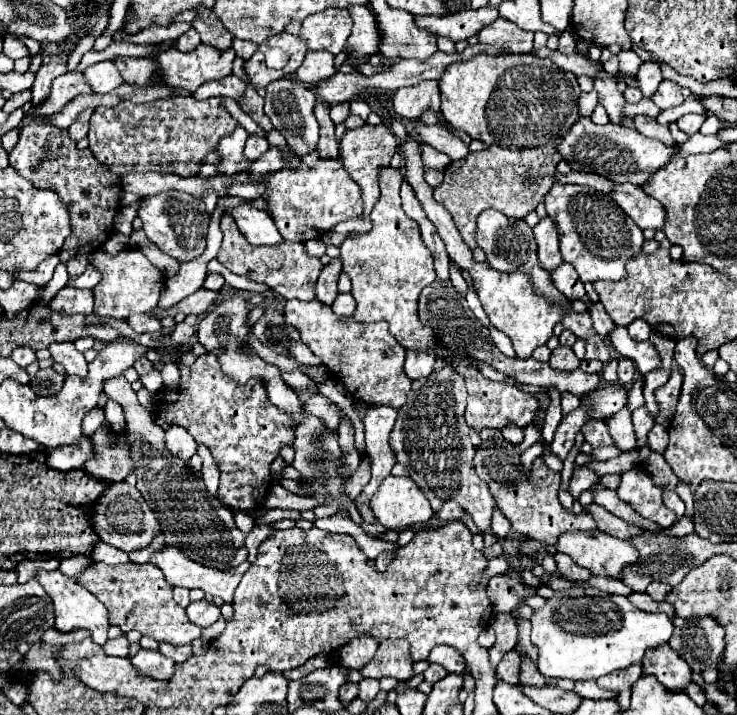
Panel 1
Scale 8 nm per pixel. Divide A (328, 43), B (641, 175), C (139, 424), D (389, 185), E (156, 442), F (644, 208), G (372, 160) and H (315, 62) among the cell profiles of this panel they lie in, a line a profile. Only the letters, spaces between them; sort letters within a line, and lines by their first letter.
A
B
C E
D
F
G
H

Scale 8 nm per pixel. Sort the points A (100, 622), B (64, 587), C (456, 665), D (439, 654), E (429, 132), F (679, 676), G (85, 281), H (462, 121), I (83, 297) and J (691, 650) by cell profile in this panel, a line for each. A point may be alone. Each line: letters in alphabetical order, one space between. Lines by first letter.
A B
C D
E
F
G
H
I
J

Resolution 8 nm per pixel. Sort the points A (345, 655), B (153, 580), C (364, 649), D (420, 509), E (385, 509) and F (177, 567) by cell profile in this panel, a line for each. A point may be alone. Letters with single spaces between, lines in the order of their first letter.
A C
B
D E
F

